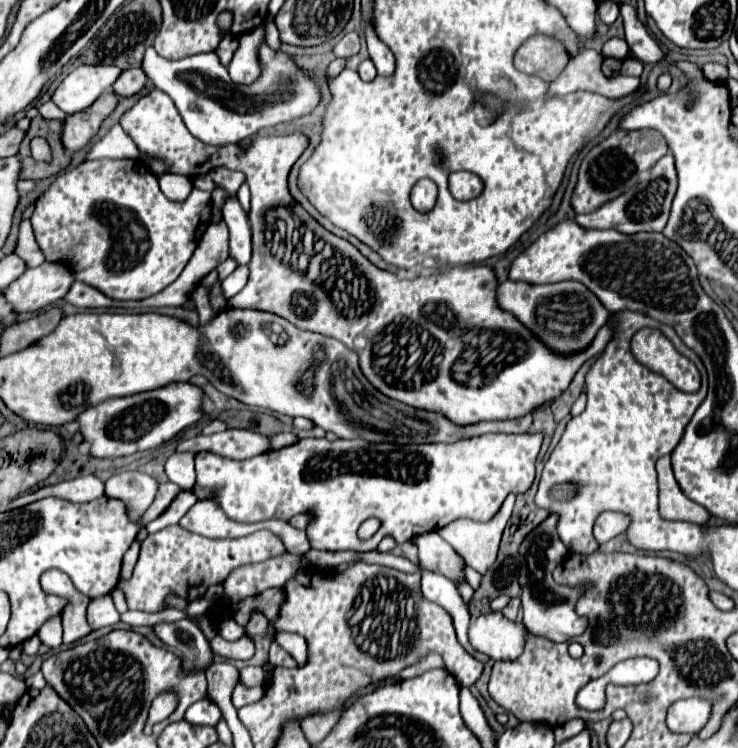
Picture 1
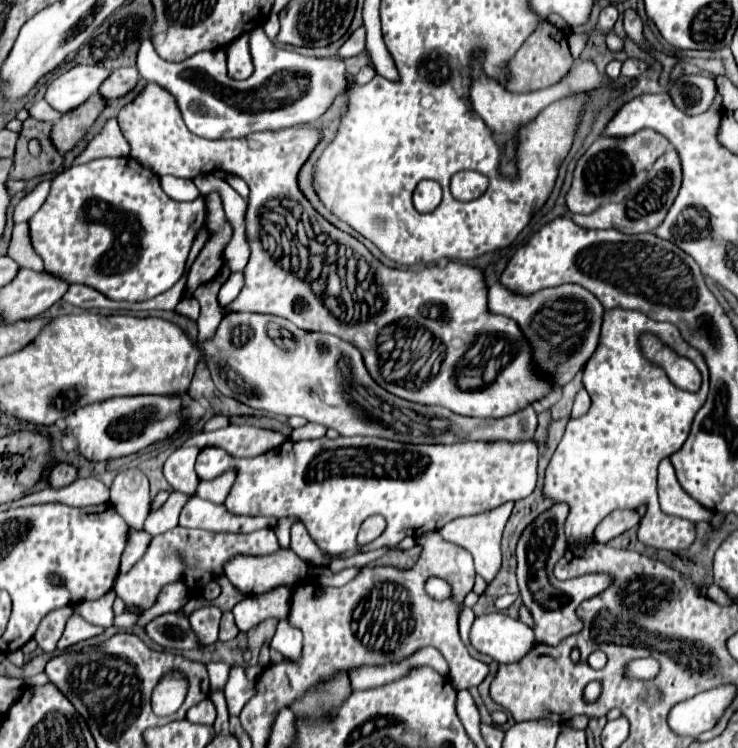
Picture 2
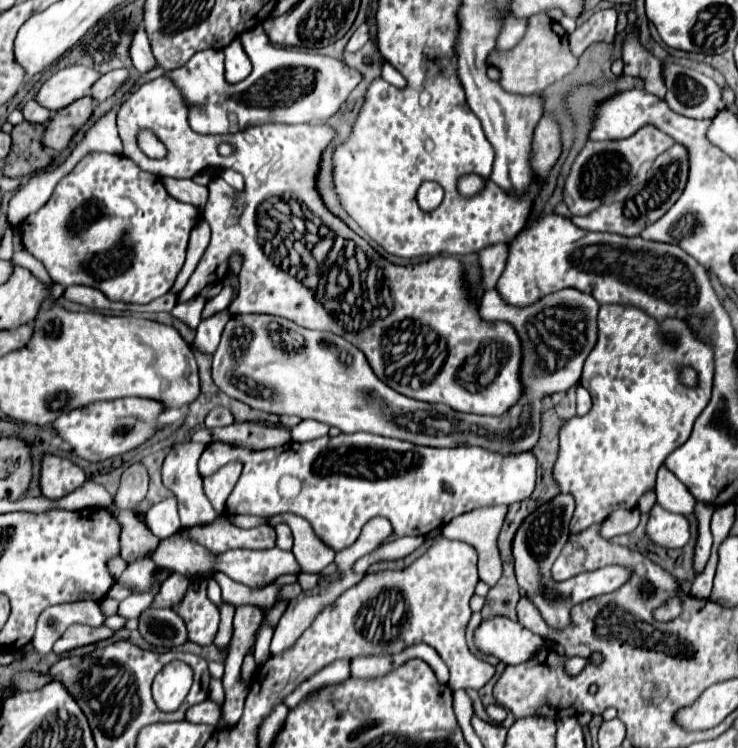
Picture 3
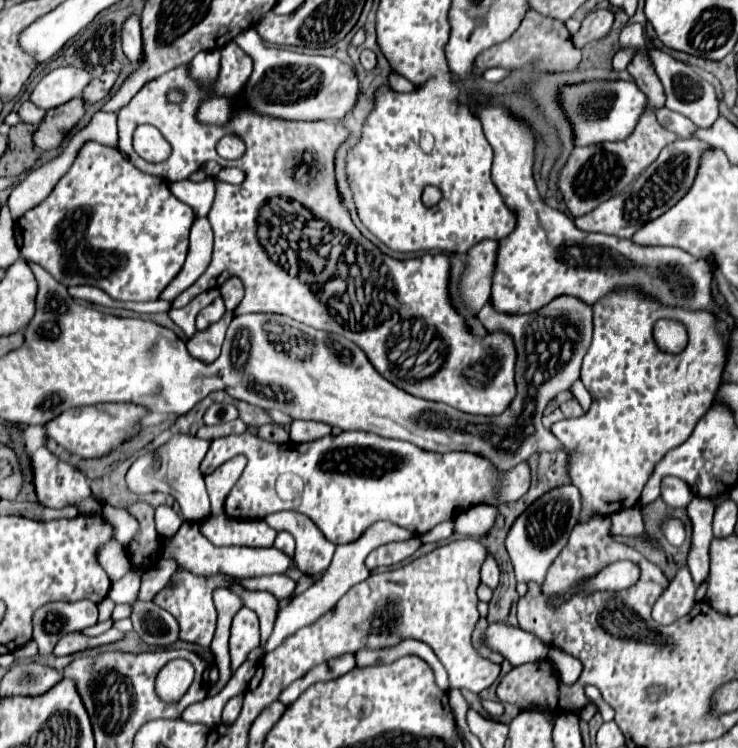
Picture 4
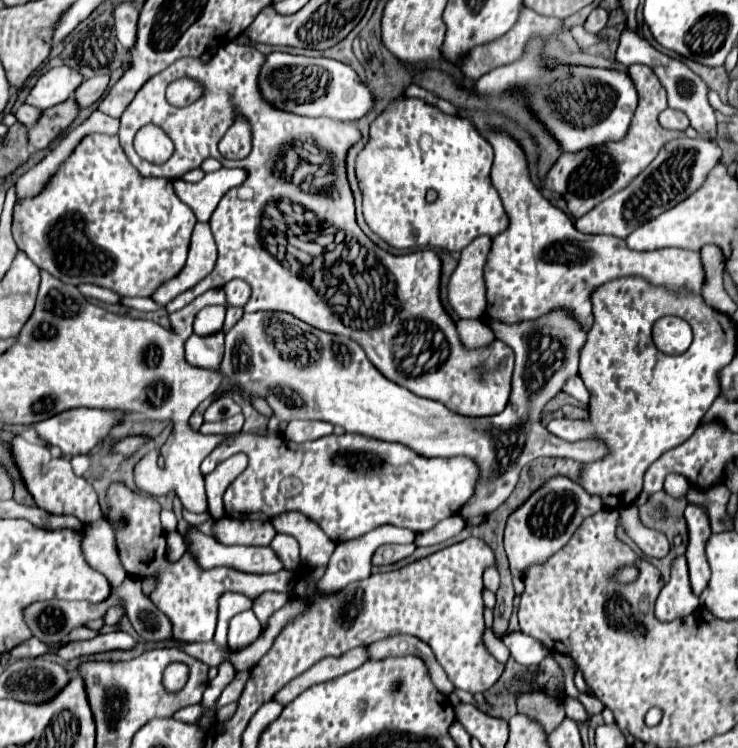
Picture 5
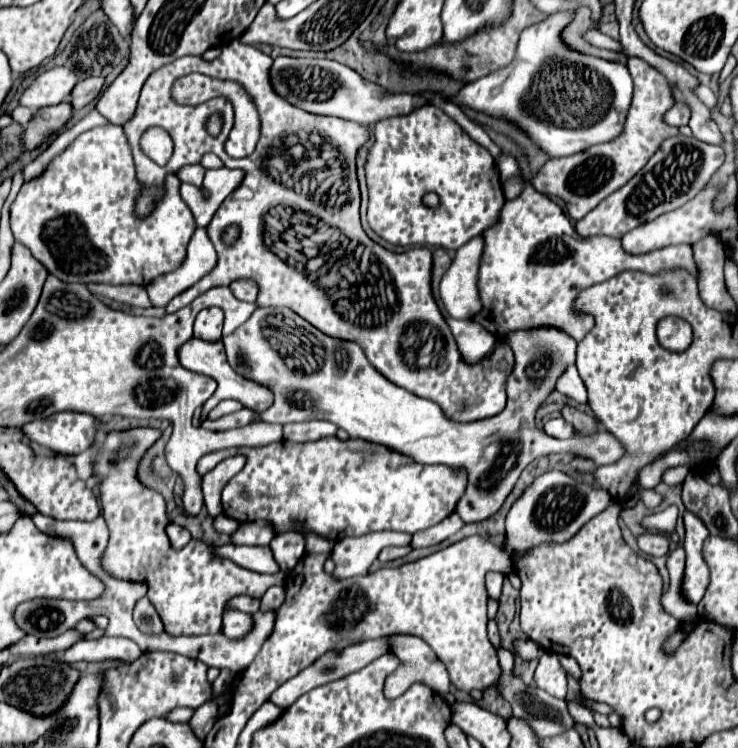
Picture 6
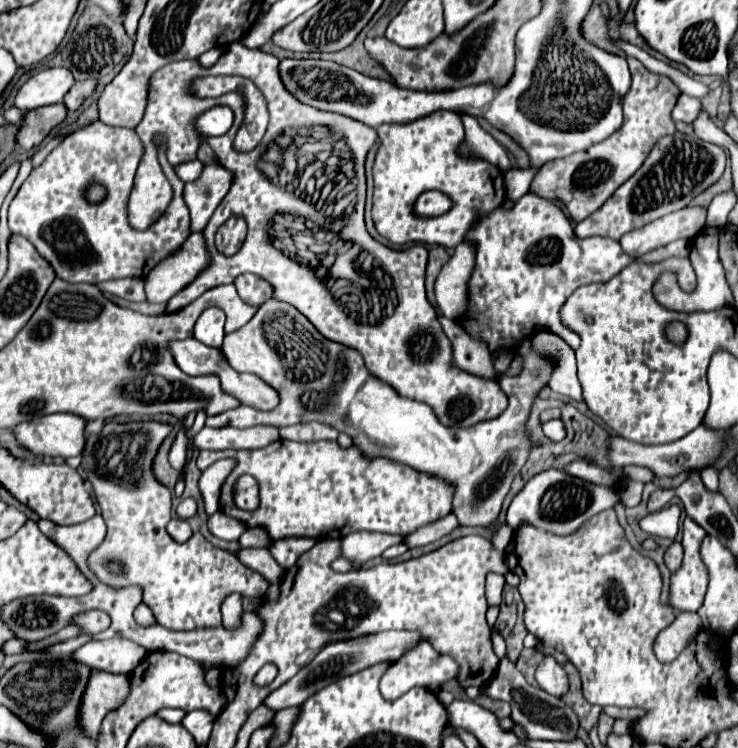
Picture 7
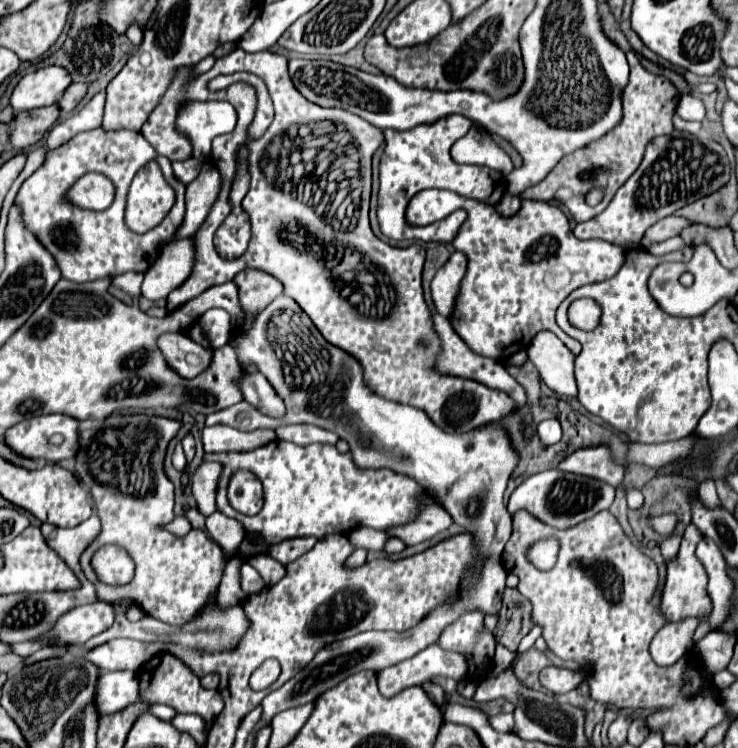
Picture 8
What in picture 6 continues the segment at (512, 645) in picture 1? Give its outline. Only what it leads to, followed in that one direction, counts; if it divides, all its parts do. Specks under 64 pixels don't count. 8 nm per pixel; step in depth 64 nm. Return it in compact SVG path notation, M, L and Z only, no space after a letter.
M518 640L516 642L516 652L524 660L534 660L534 658L540 658L544 654L544 648L540 648L540 644L536 644L532 640Z

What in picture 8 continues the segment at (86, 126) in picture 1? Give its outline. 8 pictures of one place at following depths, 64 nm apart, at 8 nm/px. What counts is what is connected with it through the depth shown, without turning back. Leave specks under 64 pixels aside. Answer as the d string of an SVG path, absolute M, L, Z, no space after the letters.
M56 104L48 108L16 112L10 130L10 144L18 150L34 146L58 122L58 118L60 118L60 108Z

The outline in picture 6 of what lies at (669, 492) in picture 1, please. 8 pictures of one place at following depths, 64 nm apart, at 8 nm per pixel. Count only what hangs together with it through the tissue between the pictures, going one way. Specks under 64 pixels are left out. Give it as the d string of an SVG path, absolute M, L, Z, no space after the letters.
M678 466L678 468L668 468L668 470L664 470L664 474L662 474L662 482L670 484L670 486L682 484L688 472L690 472L690 468L688 468L688 466L686 466L686 468L684 468L684 466Z

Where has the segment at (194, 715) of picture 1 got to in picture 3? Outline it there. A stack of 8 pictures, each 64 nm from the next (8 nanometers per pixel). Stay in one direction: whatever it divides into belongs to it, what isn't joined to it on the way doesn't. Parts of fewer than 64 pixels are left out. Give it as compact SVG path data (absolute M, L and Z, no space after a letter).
M206 700L200 702L196 706L190 706L186 712L186 720L194 722L194 724L208 724L208 726L216 726L220 720L220 704L214 700Z

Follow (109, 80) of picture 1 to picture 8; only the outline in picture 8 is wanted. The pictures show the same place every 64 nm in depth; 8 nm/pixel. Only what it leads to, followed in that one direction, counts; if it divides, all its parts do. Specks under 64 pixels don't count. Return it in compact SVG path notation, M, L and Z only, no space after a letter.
M44 66L20 78L10 96L10 106L18 110L32 110L50 106L60 100L62 92L70 86L70 76L62 66Z

